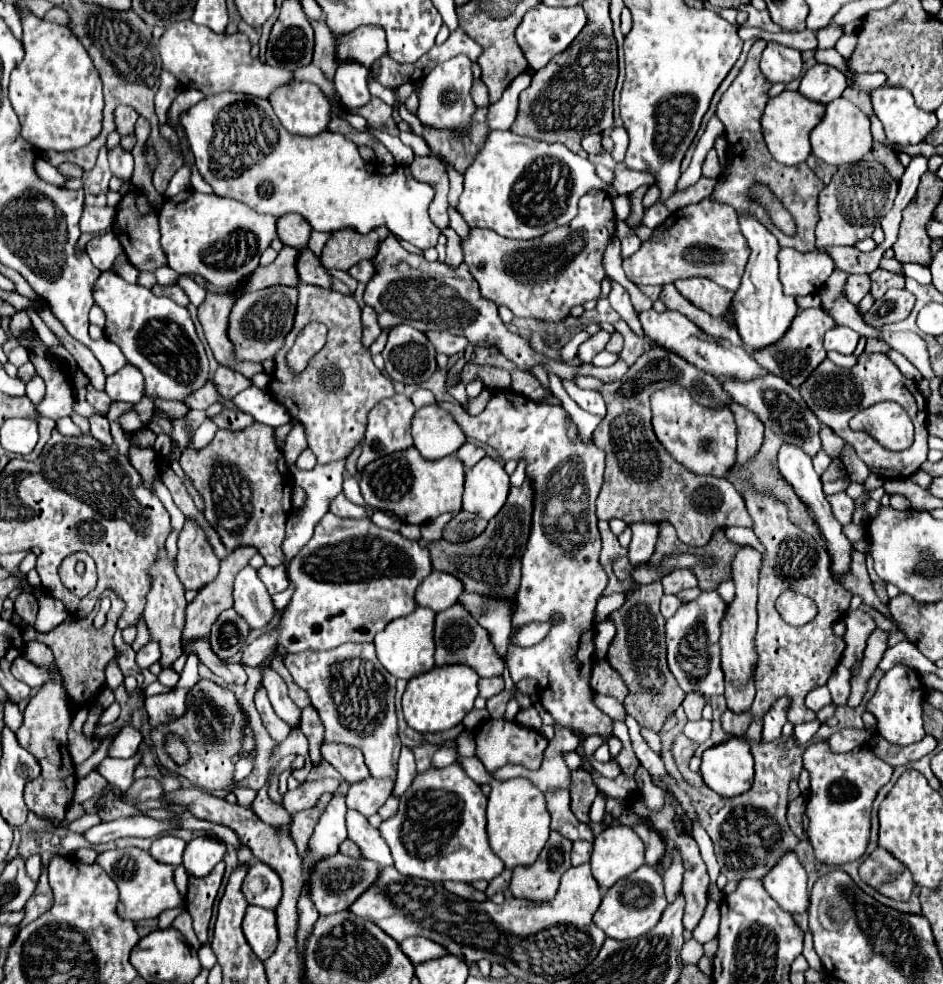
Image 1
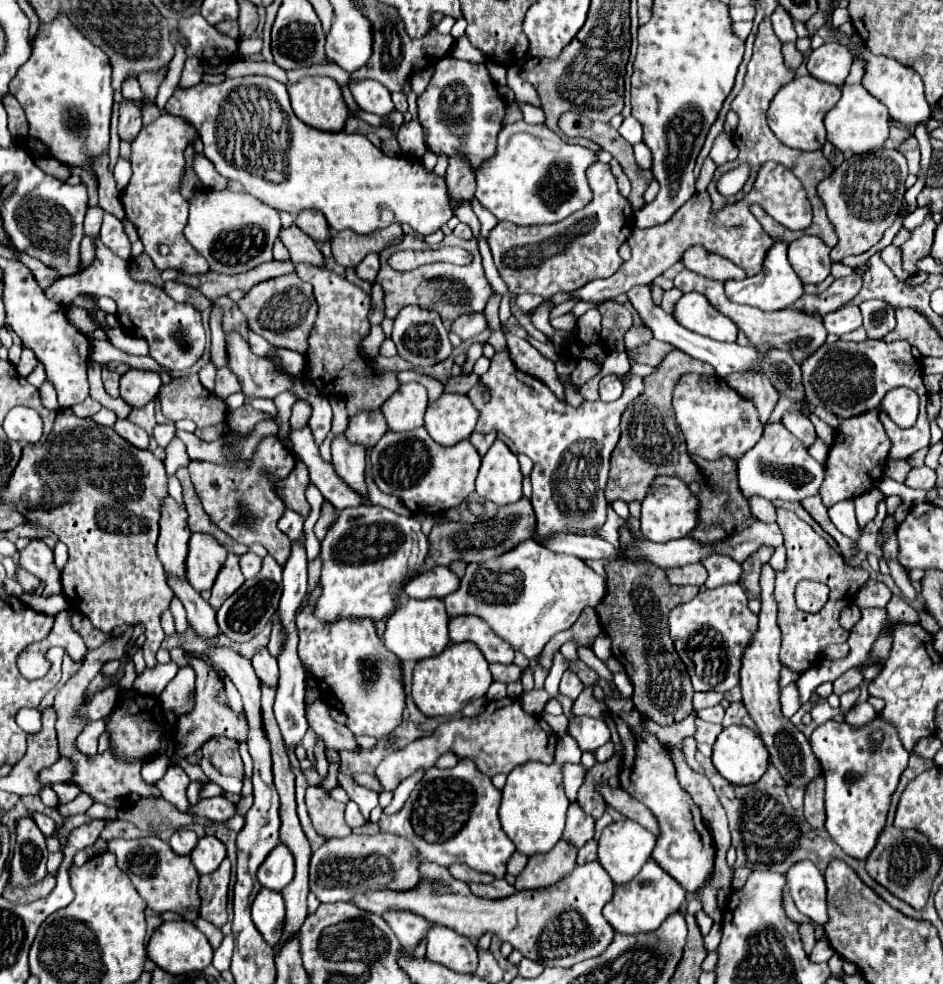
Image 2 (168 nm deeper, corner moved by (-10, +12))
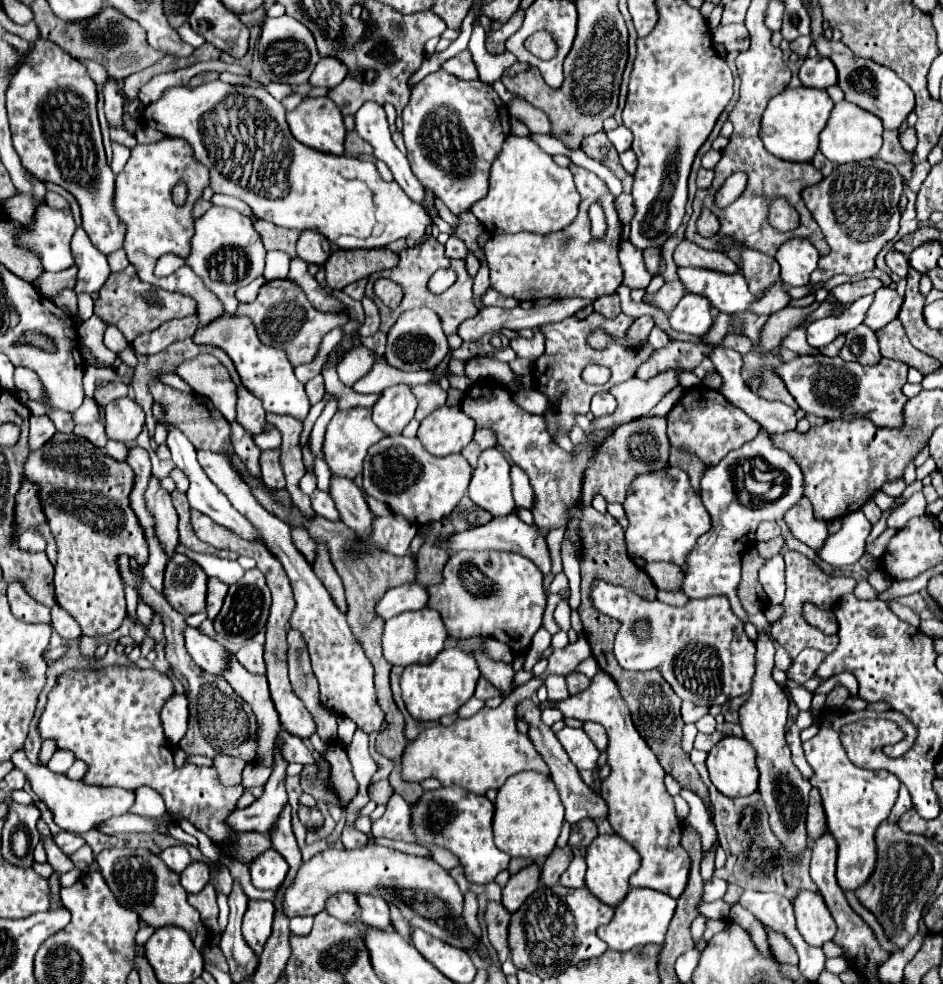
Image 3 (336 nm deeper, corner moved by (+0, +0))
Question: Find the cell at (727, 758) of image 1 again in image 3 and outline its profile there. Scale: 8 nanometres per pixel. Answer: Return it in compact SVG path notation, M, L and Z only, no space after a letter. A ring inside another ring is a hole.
M727 736L719 740L707 756L707 770L715 788L729 798L747 796L757 790L755 750L745 738Z

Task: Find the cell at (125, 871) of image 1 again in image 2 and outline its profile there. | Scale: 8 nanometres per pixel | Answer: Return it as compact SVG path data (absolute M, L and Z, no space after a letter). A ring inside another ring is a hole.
M147 836L147 838L137 838L137 840L111 840L109 842L109 852L117 856L117 866L129 874L135 890L147 900L147 906L155 912L177 912L185 920L193 922L199 916L199 874L191 864L189 856L179 856L171 850L167 842L163 842L157 836Z

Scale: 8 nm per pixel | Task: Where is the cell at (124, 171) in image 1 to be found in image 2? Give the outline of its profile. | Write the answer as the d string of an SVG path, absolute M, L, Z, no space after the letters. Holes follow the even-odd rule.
M123 100L119 108L119 136L121 140L133 140L141 130L141 108L133 100Z

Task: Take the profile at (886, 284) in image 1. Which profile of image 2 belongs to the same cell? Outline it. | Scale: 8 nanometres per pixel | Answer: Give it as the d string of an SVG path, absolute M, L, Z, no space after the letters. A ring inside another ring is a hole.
M887 246L881 256L883 256L883 260L887 262L887 266L895 272L895 276L897 276L899 280L907 280L907 278L909 278L909 272L905 272L903 266L901 266L901 250L899 250L897 246Z

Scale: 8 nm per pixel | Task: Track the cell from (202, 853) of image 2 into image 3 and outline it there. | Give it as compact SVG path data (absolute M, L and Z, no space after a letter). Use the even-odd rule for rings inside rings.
M193 862L181 872L181 884L187 892L197 894L209 882L209 866L205 862Z

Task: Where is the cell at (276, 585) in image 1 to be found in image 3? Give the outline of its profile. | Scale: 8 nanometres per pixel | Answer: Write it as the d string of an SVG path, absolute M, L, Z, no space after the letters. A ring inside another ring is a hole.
M253 568L253 570L245 572L243 580L239 580L239 582L229 586L225 604L223 604L221 612L217 614L217 618L213 620L213 628L215 628L217 636L227 640L229 644L239 646L239 644L251 640L257 632L261 632L267 626L269 610L271 610L271 592L269 592L269 586L265 582L265 576L257 568Z

